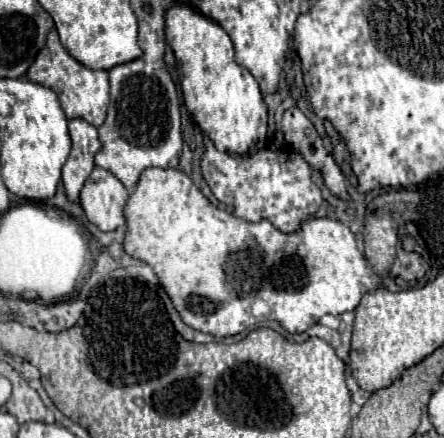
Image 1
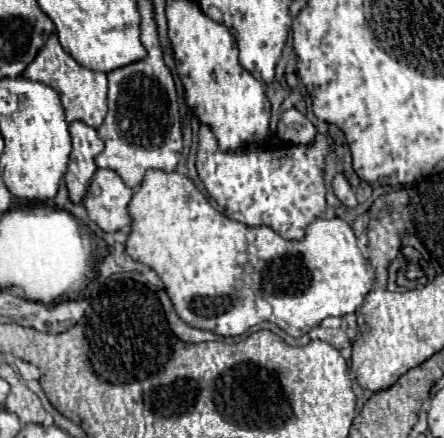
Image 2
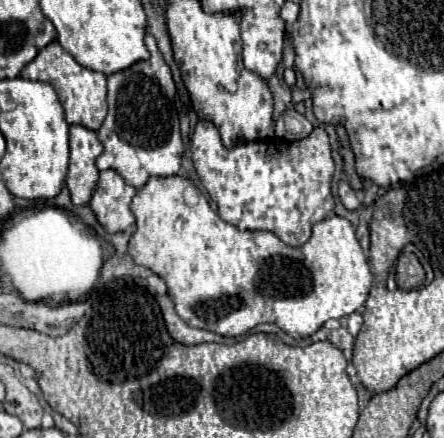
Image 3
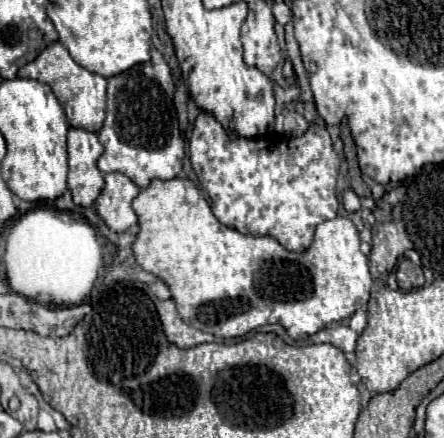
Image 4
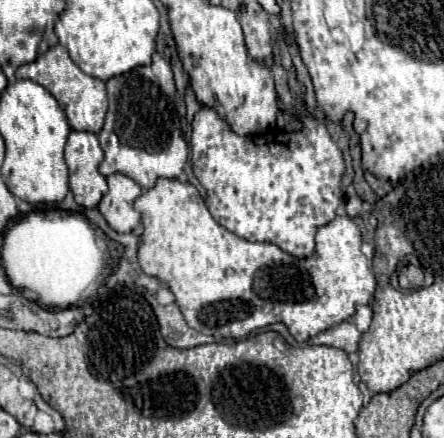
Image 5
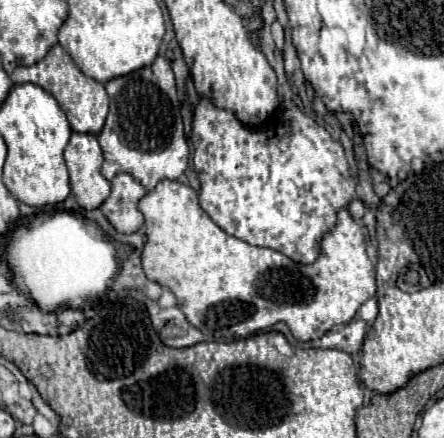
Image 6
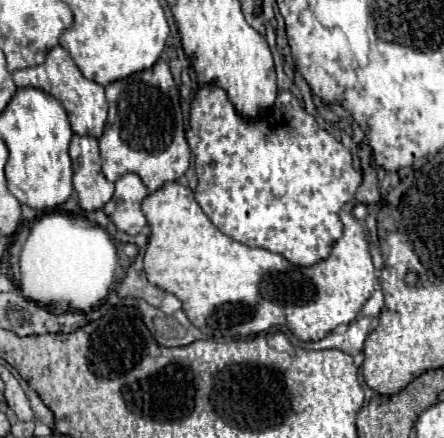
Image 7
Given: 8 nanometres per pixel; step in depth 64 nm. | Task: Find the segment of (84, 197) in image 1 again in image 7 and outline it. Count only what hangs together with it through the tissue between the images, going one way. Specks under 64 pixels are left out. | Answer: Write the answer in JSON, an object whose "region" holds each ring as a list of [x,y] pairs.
{"region":[[[124,174],[116,182],[116,192],[104,206],[104,212],[124,234],[140,234],[146,226],[146,218],[140,210],[140,204],[146,196],[148,190],[142,180],[136,174]]]}

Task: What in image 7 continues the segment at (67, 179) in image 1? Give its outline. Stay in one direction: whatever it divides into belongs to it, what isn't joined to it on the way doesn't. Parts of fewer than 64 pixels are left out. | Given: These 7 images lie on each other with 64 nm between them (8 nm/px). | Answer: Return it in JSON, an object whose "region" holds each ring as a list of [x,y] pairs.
{"region":[[[74,136],[70,142],[70,158],[74,164],[74,190],[80,208],[86,212],[104,208],[114,194],[114,184],[102,174],[98,140],[92,136]]]}

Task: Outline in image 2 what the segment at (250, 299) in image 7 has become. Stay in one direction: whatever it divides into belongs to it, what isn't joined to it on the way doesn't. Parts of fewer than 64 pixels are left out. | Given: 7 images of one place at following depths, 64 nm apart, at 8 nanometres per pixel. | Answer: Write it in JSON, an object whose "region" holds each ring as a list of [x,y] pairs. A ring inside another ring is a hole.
{"region":[[[160,170],[146,172],[140,190],[134,192],[128,204],[128,212],[132,214],[132,234],[126,242],[128,256],[150,266],[162,278],[176,314],[188,326],[210,330],[220,336],[240,336],[252,326],[267,320],[278,324],[286,334],[300,338],[320,326],[320,322],[328,316],[358,312],[374,282],[374,270],[362,256],[352,226],[342,218],[318,218],[308,226],[304,240],[288,242],[268,226],[250,228],[236,220],[228,220],[222,212],[210,206],[206,196],[192,184],[190,178],[178,172],[168,174]],[[260,298],[270,304],[258,304],[258,316],[256,300]]]}

